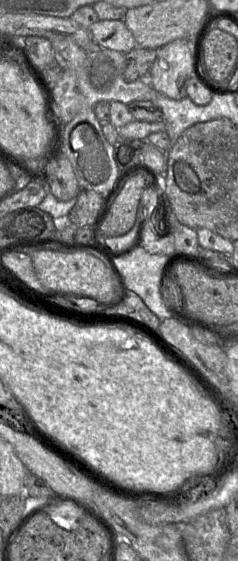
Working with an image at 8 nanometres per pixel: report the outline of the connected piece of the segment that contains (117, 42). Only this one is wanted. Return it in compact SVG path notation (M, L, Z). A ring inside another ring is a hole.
M98 20L88 31L92 39L102 48L127 53L137 47L132 32L123 20Z

